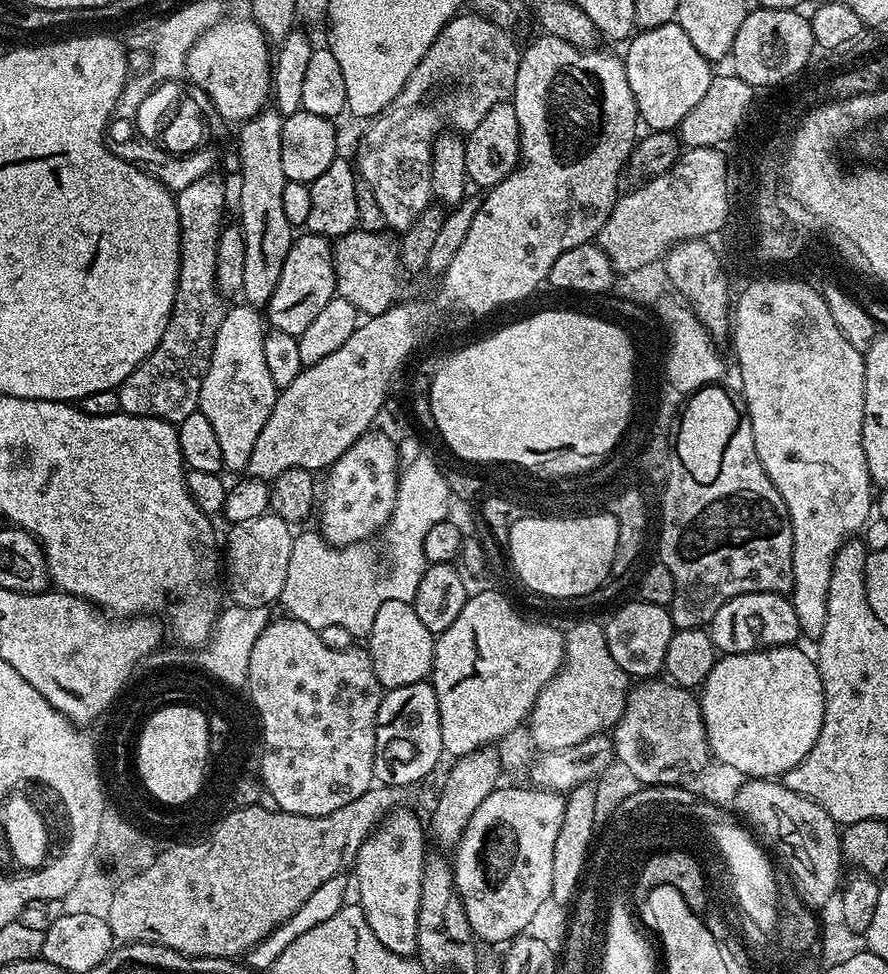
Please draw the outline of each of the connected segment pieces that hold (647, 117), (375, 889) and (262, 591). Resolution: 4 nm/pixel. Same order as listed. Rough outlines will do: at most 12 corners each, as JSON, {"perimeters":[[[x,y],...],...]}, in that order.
{"perimeters":[[[675,22],[622,56],[643,127],[679,129],[713,65]],[[393,810],[356,855],[374,938],[418,942],[426,828]],[[273,512],[229,527],[232,604],[271,607],[286,584],[291,525]]]}

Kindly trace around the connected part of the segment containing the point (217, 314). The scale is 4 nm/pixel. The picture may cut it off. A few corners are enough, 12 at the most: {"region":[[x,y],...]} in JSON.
{"region":[[215,171],[175,193],[172,317],[120,383],[120,411],[178,426],[200,407],[226,311]]}

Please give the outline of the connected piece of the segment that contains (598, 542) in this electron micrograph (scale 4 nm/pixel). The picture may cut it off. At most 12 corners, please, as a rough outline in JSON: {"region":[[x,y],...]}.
{"region":[[517,522],[507,559],[556,600],[605,583],[616,524]]}

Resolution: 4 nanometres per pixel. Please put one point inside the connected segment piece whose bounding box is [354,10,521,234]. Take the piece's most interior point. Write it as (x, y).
(395, 157)

